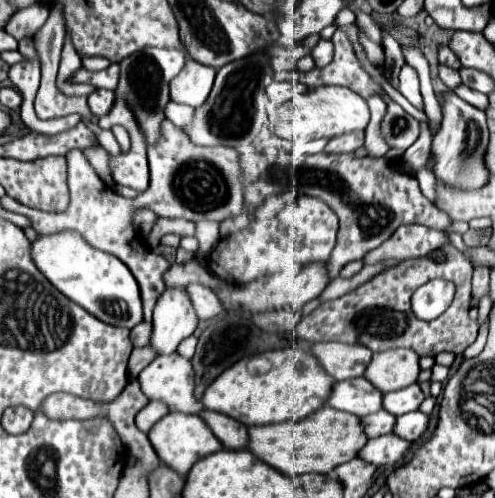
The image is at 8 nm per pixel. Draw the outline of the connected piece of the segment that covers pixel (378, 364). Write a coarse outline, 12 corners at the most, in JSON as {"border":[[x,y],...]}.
{"border":[[399,348],[373,354],[365,378],[381,392],[415,384],[419,356]]}

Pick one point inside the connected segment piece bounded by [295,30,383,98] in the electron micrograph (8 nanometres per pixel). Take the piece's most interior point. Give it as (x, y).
(344, 70)

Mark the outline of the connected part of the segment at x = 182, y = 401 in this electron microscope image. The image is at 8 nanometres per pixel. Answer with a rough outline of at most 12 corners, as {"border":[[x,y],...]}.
{"border":[[169,354],[139,374],[149,400],[199,414],[191,360]]}

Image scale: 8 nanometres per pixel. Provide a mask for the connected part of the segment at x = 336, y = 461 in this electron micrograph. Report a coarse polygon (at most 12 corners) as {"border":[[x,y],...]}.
{"border":[[323,406],[249,428],[249,450],[287,476],[359,456],[361,418]]}

